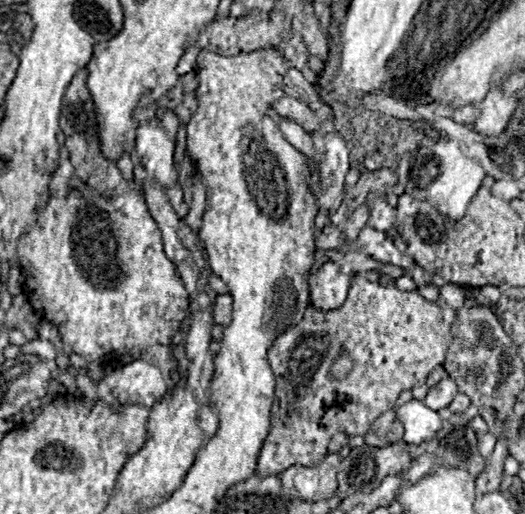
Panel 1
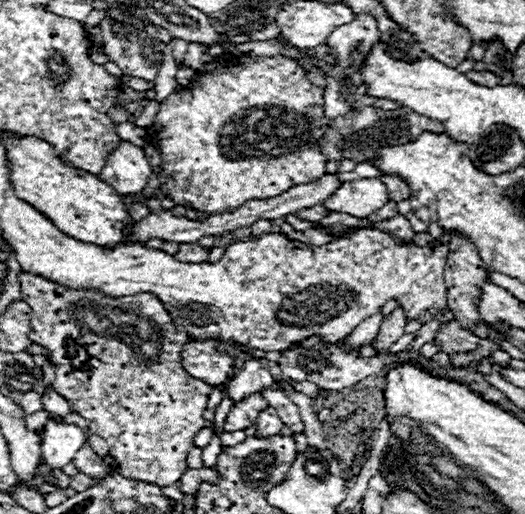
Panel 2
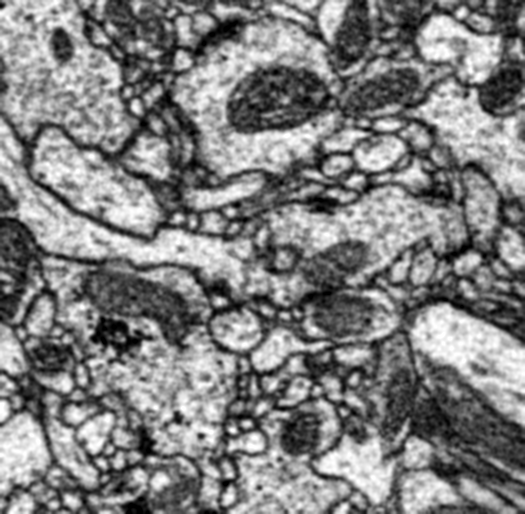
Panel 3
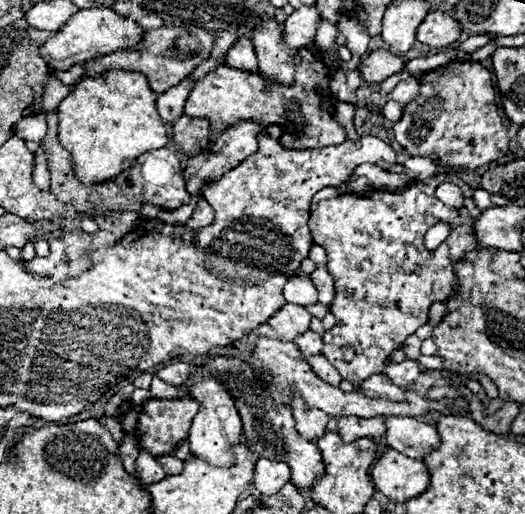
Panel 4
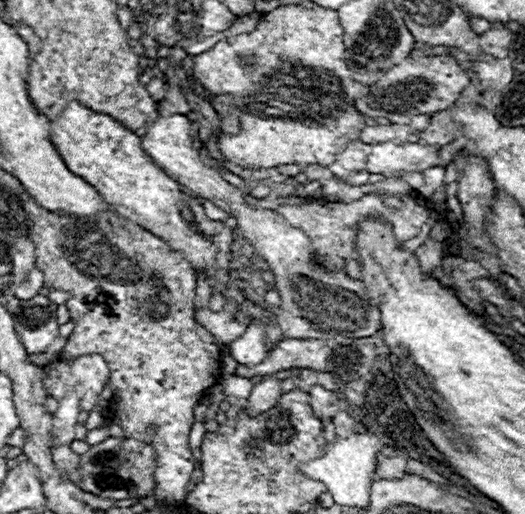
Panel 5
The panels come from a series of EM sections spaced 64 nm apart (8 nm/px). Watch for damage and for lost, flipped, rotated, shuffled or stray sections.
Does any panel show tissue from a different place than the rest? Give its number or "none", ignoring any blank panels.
4

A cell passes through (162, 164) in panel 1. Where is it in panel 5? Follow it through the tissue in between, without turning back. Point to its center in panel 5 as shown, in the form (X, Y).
(388, 159)

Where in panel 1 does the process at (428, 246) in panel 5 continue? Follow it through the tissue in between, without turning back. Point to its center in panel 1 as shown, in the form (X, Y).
(291, 108)

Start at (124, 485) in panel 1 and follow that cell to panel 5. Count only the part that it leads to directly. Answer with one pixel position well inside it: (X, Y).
(96, 147)

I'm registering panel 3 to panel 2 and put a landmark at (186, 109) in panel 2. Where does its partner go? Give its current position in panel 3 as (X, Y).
(193, 77)

